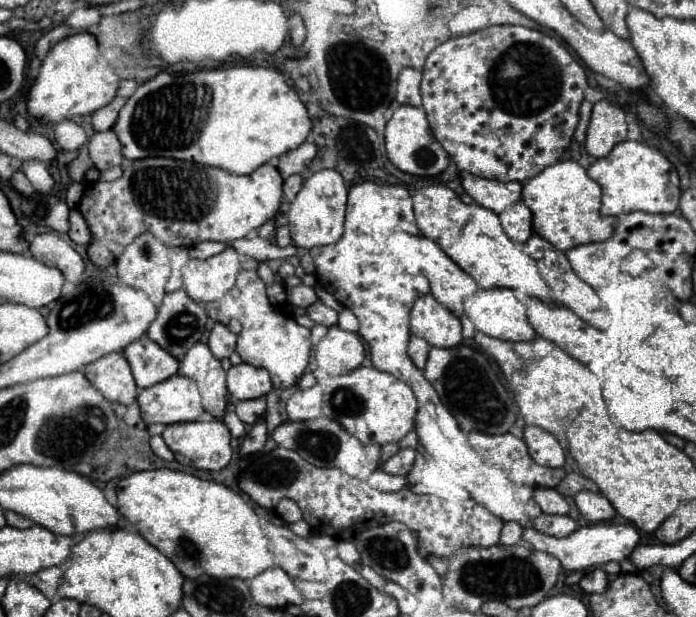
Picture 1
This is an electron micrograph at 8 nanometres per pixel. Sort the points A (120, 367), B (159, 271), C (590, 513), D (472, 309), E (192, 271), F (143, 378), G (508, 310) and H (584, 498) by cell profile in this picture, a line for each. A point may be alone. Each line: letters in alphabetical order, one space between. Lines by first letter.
A
B
C H
D G
E
F

